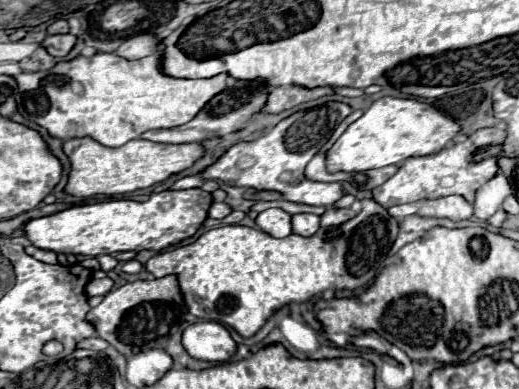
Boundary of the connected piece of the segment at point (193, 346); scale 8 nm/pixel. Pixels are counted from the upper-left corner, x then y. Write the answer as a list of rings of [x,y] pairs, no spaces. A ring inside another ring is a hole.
[[[218,322],[190,324],[182,334],[182,346],[192,358],[206,362],[226,362],[236,352],[236,342]]]

